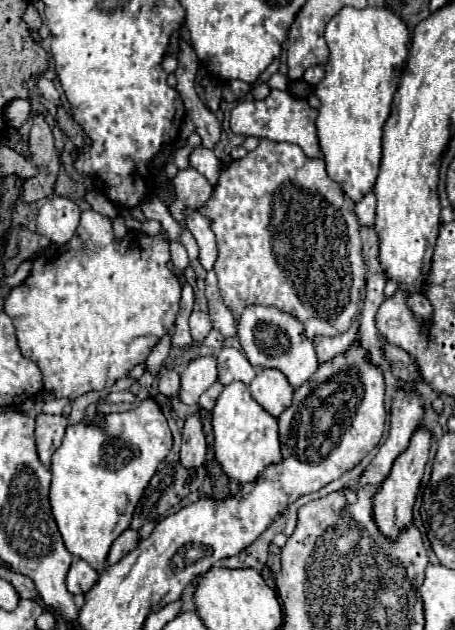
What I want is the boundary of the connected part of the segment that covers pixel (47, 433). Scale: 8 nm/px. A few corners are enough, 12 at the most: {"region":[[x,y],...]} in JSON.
{"region":[[37,416],[35,442],[45,468],[59,448],[65,416]]}

